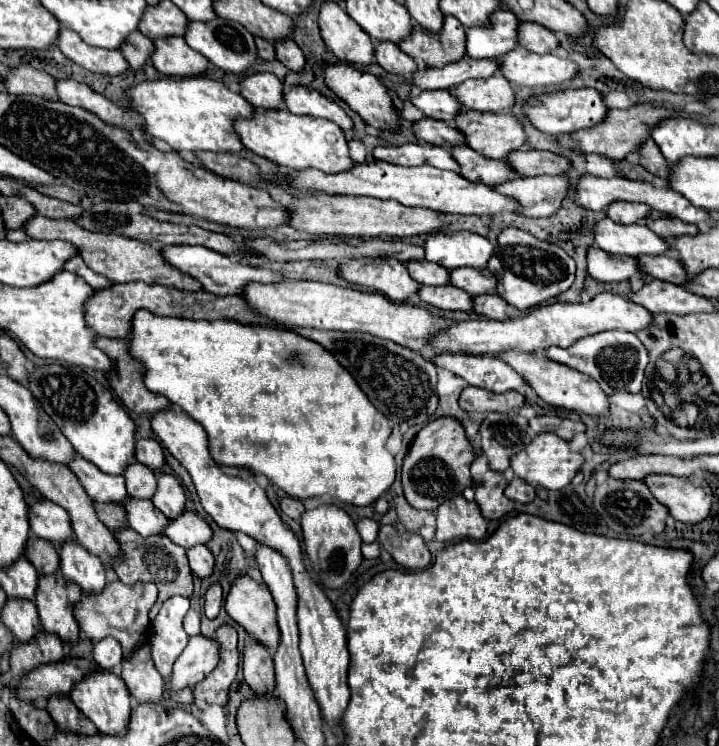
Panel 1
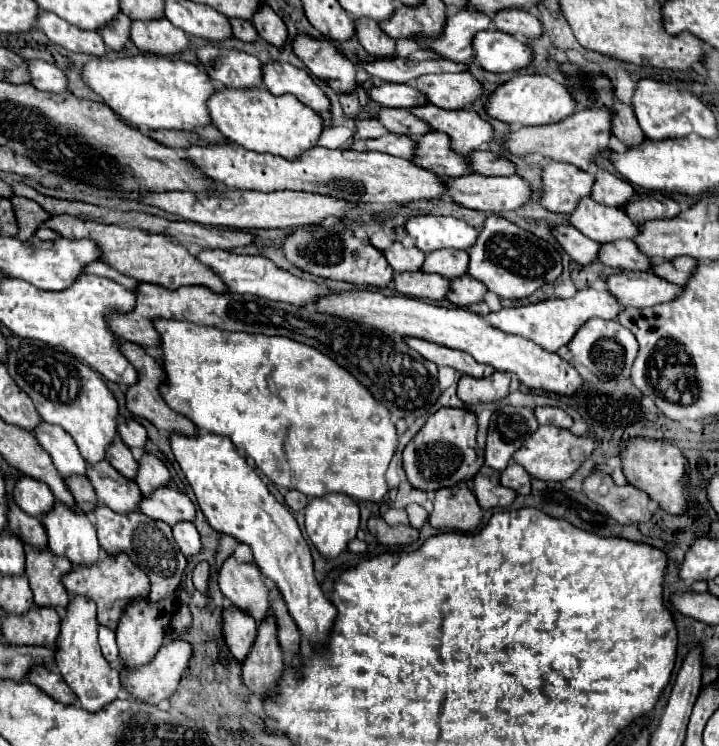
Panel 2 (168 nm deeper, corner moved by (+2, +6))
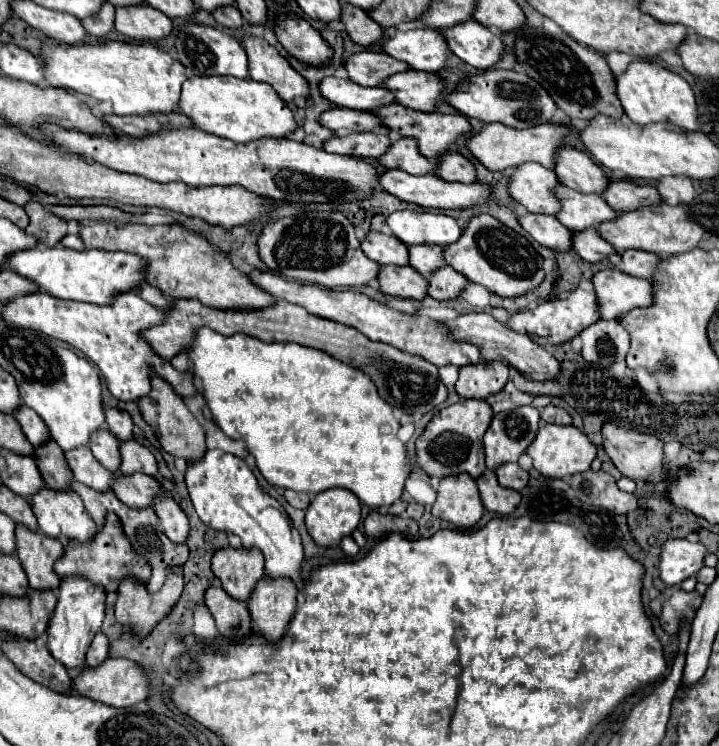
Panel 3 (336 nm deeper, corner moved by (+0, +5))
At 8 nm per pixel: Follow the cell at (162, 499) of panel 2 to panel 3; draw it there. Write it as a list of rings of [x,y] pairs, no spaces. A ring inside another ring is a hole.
[[[113,473],[115,481],[111,485],[113,493],[119,497],[119,501],[123,501],[125,505],[131,505],[133,509],[143,509],[143,507],[151,507],[151,497],[153,493],[157,493],[161,487],[161,483],[145,473]]]

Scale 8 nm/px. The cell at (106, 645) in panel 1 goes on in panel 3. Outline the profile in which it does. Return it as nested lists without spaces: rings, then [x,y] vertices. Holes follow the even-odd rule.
[[[97,633],[85,655],[85,665],[93,667],[93,665],[103,663],[107,659],[107,651],[109,651],[109,639],[103,633]]]

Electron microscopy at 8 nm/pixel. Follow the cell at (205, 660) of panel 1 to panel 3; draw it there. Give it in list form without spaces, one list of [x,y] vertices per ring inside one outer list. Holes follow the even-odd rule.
[[[105,659],[101,665],[87,667],[81,673],[73,675],[71,687],[75,689],[77,695],[87,697],[91,701],[99,701],[99,703],[111,705],[111,707],[129,707],[129,705],[143,703],[147,699],[149,681],[135,663],[131,663],[127,659]]]

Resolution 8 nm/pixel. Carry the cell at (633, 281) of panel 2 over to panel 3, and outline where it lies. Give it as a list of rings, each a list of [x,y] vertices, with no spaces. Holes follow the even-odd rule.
[[[603,269],[603,271],[597,271],[591,281],[595,287],[595,297],[599,303],[599,317],[601,319],[617,319],[619,313],[627,313],[627,311],[641,307],[641,305],[651,305],[653,293],[651,293],[651,283],[647,279],[625,275],[619,269]]]

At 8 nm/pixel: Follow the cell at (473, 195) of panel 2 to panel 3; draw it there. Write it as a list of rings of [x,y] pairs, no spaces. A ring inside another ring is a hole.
[[[389,169],[385,173],[381,173],[379,177],[379,187],[391,195],[395,195],[401,201],[409,201],[421,207],[433,207],[433,209],[465,209],[477,203],[487,201],[489,197],[489,189],[487,185],[479,185],[479,183],[447,183],[447,181],[439,181],[439,177],[435,177],[433,173],[427,175],[409,175],[403,173],[399,169]]]

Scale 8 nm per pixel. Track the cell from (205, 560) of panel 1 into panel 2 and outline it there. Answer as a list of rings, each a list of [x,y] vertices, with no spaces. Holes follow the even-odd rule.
[[[191,522],[175,524],[173,536],[175,536],[175,540],[177,540],[179,550],[185,552],[185,558],[187,558],[187,560],[191,560],[193,556],[197,556],[197,554],[201,552],[201,536],[199,536],[195,524],[191,524]]]

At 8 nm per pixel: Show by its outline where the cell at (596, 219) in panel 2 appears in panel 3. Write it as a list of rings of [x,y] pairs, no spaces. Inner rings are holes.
[[[557,185],[553,193],[561,203],[561,209],[555,217],[567,229],[587,229],[615,217],[615,211],[597,193],[579,193],[563,185]]]

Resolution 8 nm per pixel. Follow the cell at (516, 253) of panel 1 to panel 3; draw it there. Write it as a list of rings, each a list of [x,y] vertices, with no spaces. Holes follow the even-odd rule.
[[[485,213],[471,217],[461,237],[455,243],[443,247],[443,259],[463,277],[483,285],[499,297],[519,297],[535,289],[545,275],[541,269],[543,257],[531,247],[531,243],[523,235],[507,229],[503,223],[495,221],[495,217],[487,217]]]

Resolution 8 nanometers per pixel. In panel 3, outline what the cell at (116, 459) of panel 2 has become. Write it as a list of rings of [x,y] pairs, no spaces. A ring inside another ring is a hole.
[[[105,425],[91,435],[89,449],[103,467],[107,467],[109,471],[119,469],[119,441]]]

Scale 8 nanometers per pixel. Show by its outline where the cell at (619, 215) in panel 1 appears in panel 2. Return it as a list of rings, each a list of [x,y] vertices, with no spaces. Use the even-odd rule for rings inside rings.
[[[597,170],[597,180],[591,192],[591,198],[605,206],[621,208],[635,196],[635,190],[629,182],[613,176],[607,170]]]

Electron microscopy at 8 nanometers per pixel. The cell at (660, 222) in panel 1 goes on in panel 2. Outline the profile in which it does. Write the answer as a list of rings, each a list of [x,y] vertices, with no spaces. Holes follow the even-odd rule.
[[[635,194],[629,206],[623,208],[627,216],[635,224],[643,224],[645,220],[661,220],[661,218],[675,218],[679,216],[681,208],[675,200],[663,196],[663,194]]]

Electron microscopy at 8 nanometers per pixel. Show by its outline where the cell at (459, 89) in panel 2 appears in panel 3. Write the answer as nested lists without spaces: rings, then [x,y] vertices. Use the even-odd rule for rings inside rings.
[[[425,71],[395,73],[387,81],[383,81],[383,87],[387,87],[393,93],[395,103],[409,109],[417,109],[417,111],[427,111],[427,113],[435,111],[435,101],[443,95],[443,81],[435,73],[425,73]]]

